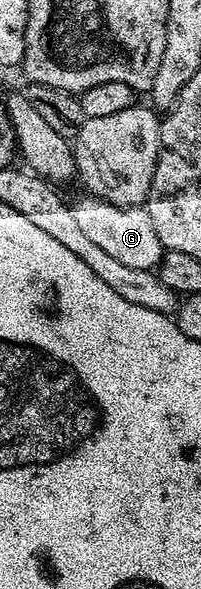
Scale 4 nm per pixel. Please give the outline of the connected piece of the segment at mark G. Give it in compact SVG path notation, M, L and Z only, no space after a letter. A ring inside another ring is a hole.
M84 196L72 203L75 220L81 230L103 252L108 252L119 260L119 264L127 264L127 268L143 268L153 270L161 265L163 247L159 236L155 236L155 227L151 225L151 216L141 206L116 206L104 202L102 198Z

